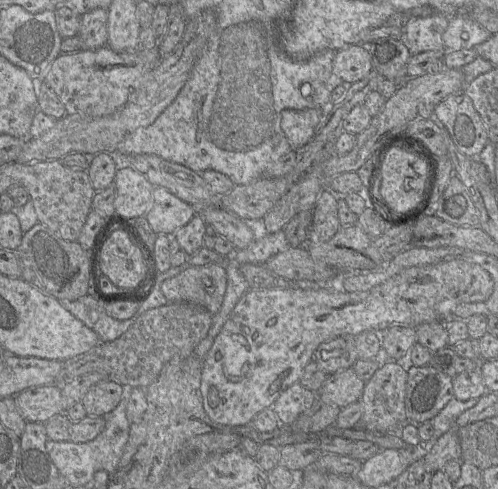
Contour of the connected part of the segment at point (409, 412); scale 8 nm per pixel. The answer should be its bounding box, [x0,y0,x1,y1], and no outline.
[405,364,453,425]

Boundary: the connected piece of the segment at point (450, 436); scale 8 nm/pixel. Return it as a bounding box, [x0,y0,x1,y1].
[423,428,461,473]

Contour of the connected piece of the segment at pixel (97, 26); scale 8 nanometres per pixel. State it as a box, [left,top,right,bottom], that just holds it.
[78,9,107,50]

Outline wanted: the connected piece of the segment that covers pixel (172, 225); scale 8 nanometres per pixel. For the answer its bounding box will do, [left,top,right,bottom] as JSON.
[145,187,197,237]

